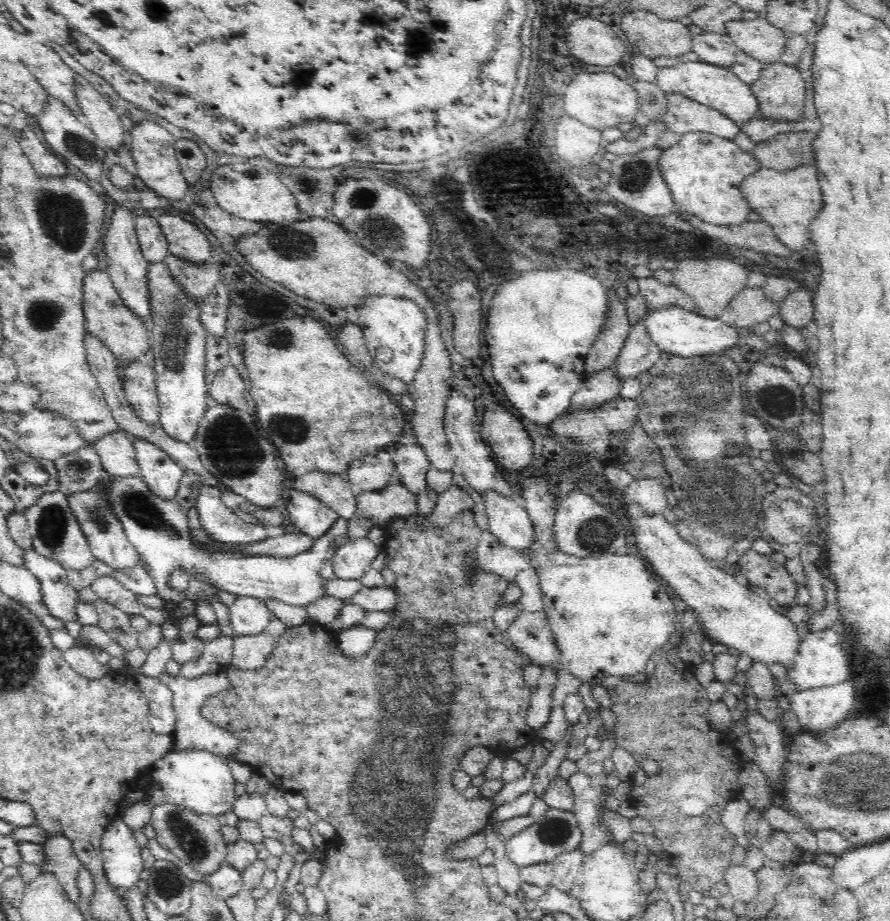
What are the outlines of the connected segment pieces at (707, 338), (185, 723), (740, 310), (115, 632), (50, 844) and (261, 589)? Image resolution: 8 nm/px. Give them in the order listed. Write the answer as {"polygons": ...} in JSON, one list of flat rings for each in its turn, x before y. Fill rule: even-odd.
{"polygons":[[[666,307,658,311,648,310,644,325,661,351,684,358,702,356,702,354,720,354,722,350,732,348,734,344,740,342,736,327,724,324,718,320,718,317,705,317,680,307]],[[226,668,218,671,208,672,196,678,186,678,185,676,172,677,168,673,161,674,159,679,168,685,173,694,173,705,175,710,175,727,172,732,173,744,184,749,202,749,213,752,218,756,228,757,234,748,238,748,238,739,226,730,217,728,209,720,204,718,201,708,208,698,216,694,224,693,226,690,232,690,232,682,227,677]],[[762,286,758,288,745,287,732,298,727,309,735,312,738,327,749,329,760,322,766,322,779,312,778,305,766,299]],[[100,598,94,600,93,603,99,618,97,625,127,651,138,648,139,632,130,625,131,615,113,603]],[[63,834,51,836,44,844,45,859,40,866,44,872,52,872,62,883,62,889,66,891,70,901,79,903,80,890,78,890,78,870,82,864,76,856,72,841]],[[139,476,113,478,113,487,109,490,109,500,113,501,114,512,117,513,117,517,122,521,126,535,130,538,130,543,136,547,136,551,139,556,141,556,141,560,145,560,145,564,147,564,146,570,151,574,151,577,154,578,156,588,158,588,158,594,160,594,162,598,166,598,166,590,168,590,168,588,166,588,166,580,168,580,168,576,171,576,173,571,179,567,186,570,189,578,192,574,197,574,201,580,210,582,216,585,216,587,227,590,228,592,233,592,238,596,253,596,259,599,277,598,282,602,304,607,324,596,335,596,336,598,346,600,346,598,354,596,356,591,363,587,361,580,338,577,332,580,326,580,325,577,321,575,321,568,325,563,330,561,331,558,338,553,338,550,350,540,349,519,340,517,337,522,334,523,334,526,330,528,329,532,326,532,325,536,316,539,316,544,314,544,314,548,312,548,310,552,300,553,288,559,271,556,250,556,244,552,226,551,216,547,214,547,211,552,211,550,205,550,205,548,195,546,195,543,191,540,191,535,188,531,188,517,186,517,186,511,180,504,176,501,168,501,156,497]]]}

